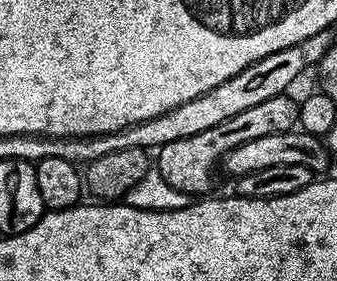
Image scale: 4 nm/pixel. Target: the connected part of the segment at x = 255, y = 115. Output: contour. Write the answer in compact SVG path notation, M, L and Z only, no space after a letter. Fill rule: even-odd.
M284 93L269 97L269 101L261 101L261 105L245 109L245 113L237 113L237 117L221 121L221 125L213 125L213 129L205 129L205 133L197 133L194 137L185 137L181 141L169 141L169 145L160 147L157 151L157 169L161 177L165 177L169 185L186 191L188 196L206 196L215 179L215 167L217 171L224 157L237 149L237 145L245 145L245 141L253 141L256 137L269 137L273 133L292 130L298 124L299 103L289 96Z

